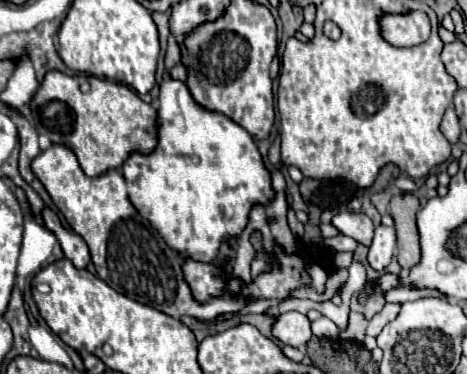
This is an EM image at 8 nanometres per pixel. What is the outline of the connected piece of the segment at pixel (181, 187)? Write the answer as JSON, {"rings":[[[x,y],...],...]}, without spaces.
{"rings":[[[165,74],[159,94],[157,110],[157,146],[153,152],[131,152],[121,166],[127,182],[131,204],[137,212],[151,222],[151,226],[163,236],[163,240],[177,250],[181,258],[193,258],[199,262],[211,262],[219,254],[221,238],[225,234],[241,234],[247,224],[247,216],[253,204],[267,204],[273,198],[271,174],[263,166],[263,158],[257,144],[239,124],[219,112],[209,112],[195,104],[187,86],[181,80],[171,80]]]}

